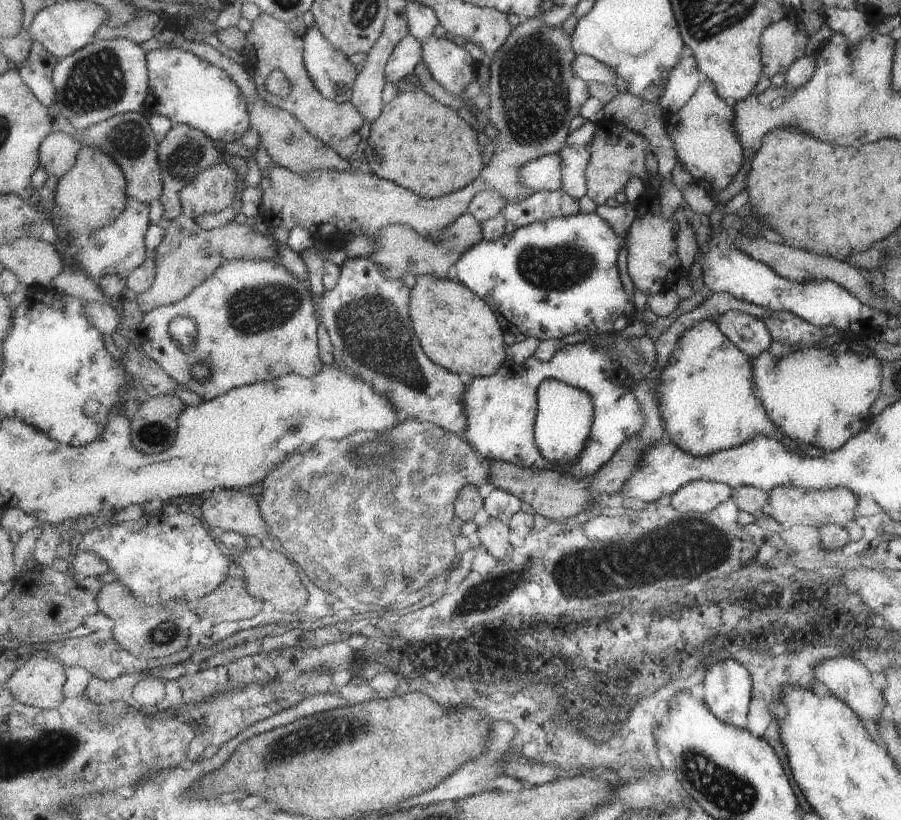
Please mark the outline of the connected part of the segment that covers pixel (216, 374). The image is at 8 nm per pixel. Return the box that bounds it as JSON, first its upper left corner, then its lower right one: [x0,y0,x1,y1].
[135,260,324,401]

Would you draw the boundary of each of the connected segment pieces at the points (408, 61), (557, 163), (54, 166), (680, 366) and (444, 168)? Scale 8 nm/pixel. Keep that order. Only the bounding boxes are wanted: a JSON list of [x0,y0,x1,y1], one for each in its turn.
[[385,33,424,83],[519,154,563,192],[40,132,82,178],[660,318,783,456],[365,88,484,198]]

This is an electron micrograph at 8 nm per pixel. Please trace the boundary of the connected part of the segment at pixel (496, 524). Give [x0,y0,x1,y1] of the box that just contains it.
[477,518,515,562]

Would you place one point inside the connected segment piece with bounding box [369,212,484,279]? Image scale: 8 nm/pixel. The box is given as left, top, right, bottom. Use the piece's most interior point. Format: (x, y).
(402, 250)

